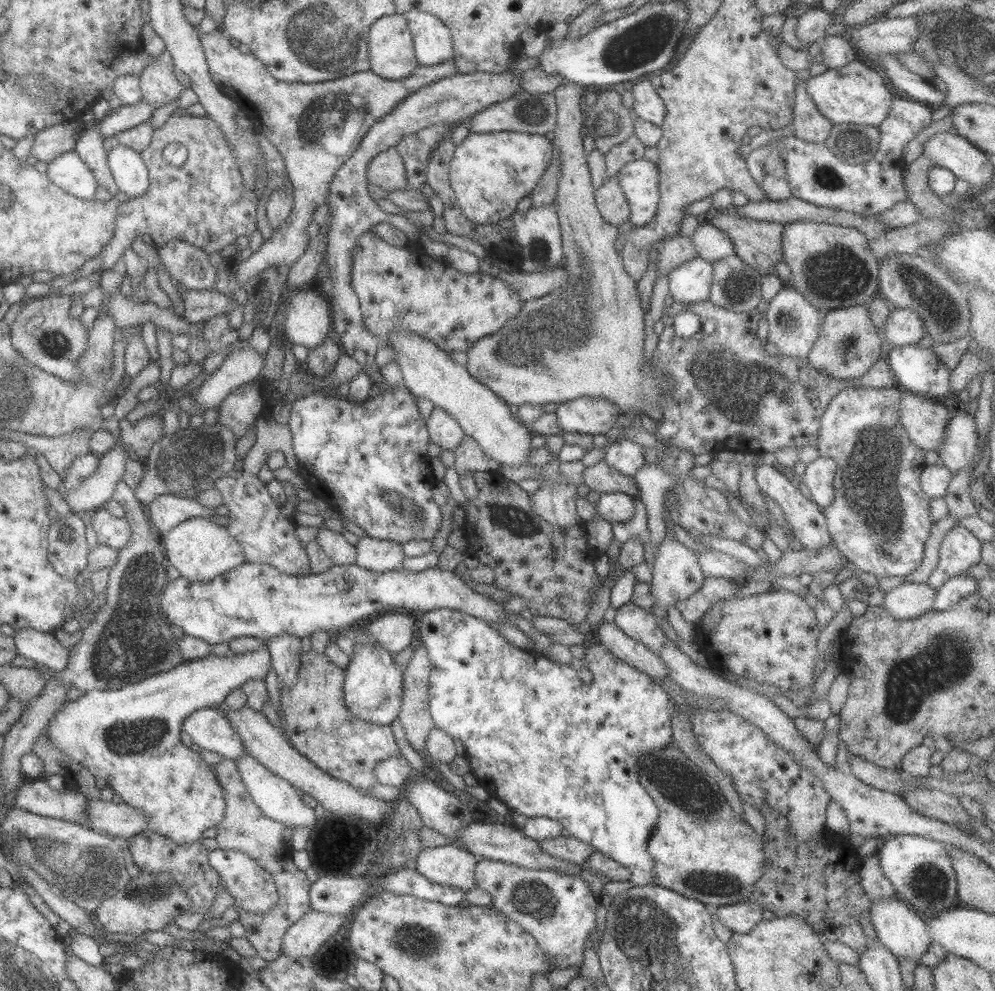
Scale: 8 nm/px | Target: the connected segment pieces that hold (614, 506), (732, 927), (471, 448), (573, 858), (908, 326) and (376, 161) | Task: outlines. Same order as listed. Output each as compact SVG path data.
M601 493L594 507L598 518L609 522L622 523L634 513L635 497L622 493Z
M755 900L721 905L714 908L720 922L731 933L745 934L749 932L762 918L763 909Z
M465 435L453 452L454 468L458 476L463 476L466 472L497 471L500 467L498 462L491 462L491 458L481 450L473 437L468 435Z
M559 835L555 838L543 839L538 842L538 845L545 854L577 866L585 862L587 856L594 851L594 848L589 844L571 836Z
M891 308L884 327L879 332L883 342L889 343L890 348L915 345L926 336L921 317L909 309Z
M394 147L377 153L367 166L368 183L387 193L408 188L404 166Z

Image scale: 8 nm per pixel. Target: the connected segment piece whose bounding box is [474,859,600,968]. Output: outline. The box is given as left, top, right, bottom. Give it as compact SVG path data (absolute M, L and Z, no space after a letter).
M480 859L474 867L475 886L489 894L491 906L500 910L509 920L524 928L537 941L538 947L553 968L580 966L583 962L583 946L589 932L595 928L595 912L600 898L589 890L579 875L567 875L559 870L533 870L494 860Z

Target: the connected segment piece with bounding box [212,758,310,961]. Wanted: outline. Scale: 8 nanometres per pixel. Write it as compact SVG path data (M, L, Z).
M222 758L212 769L224 792L226 804L223 820L215 826L214 839L217 843L217 849L238 850L247 854L249 858L255 860L258 865L261 865L266 872L271 874L278 894L275 904L272 904L269 910L262 913L244 911L239 905L235 906L238 912L236 920L244 929L244 937L256 950L258 956L270 961L280 955L281 937L287 928L297 922L302 914L310 910L308 897L310 882L303 870L298 870L291 861L292 849L283 840L283 830L285 830L286 824L267 818L253 804L245 785L240 781L241 777L237 772L235 761Z

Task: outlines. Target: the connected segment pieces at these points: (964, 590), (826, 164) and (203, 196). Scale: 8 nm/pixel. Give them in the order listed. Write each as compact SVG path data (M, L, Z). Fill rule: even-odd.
M965 574L951 577L937 590L933 599L933 611L948 611L959 603L959 599L974 593L977 593L975 579Z
M896 94L887 117L879 124L879 145L875 155L862 164L846 164L837 159L824 143L813 144L797 140L793 134L773 138L771 145L779 145L779 158L785 163L787 183L793 197L817 206L874 217L894 204L908 198L903 185L903 148L917 133L932 123L930 109L922 103Z
M185 109L173 111L160 128L152 130L150 144L139 153L148 171L149 187L145 195L127 199L116 206L113 238L99 253L99 270L120 265L123 251L130 248L133 239L139 235L149 234L157 248L179 239L207 256L233 245L239 236L249 238L257 230L258 196L245 188L241 168L233 154L221 128L211 118L190 116ZM169 143L187 149L187 160L181 166L173 166L163 158L163 149Z

